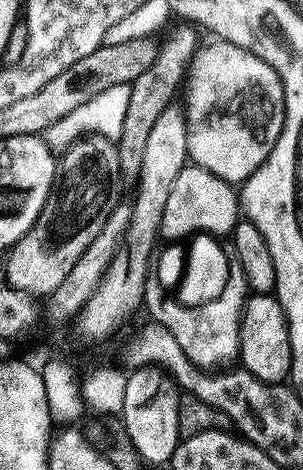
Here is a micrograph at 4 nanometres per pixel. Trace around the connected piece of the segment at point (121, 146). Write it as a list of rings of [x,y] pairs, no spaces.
[[[182,32],[179,36],[171,38],[167,44],[163,43],[158,50],[156,62],[140,74],[128,88],[128,110],[124,110],[124,122],[120,126],[120,138],[116,142],[120,158],[120,174],[123,185],[137,185],[140,178],[140,166],[144,162],[144,149],[146,149],[152,126],[156,126],[156,118],[164,114],[164,110],[171,107],[174,95],[179,95],[181,84],[189,59],[196,51],[194,36],[190,32]]]

